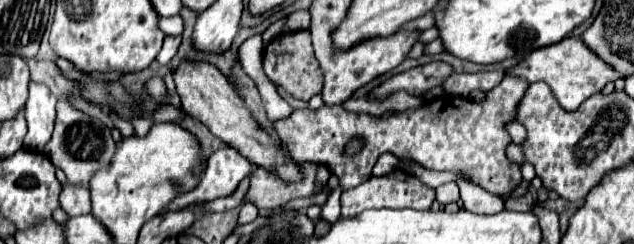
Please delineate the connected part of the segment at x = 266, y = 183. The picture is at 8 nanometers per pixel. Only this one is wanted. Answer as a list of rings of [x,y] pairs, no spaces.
[[[297,163],[303,171],[299,181],[283,181],[269,169],[255,169],[251,177],[251,187],[245,195],[247,201],[253,201],[259,209],[275,209],[297,197],[311,197],[315,191],[315,175],[319,163]]]

